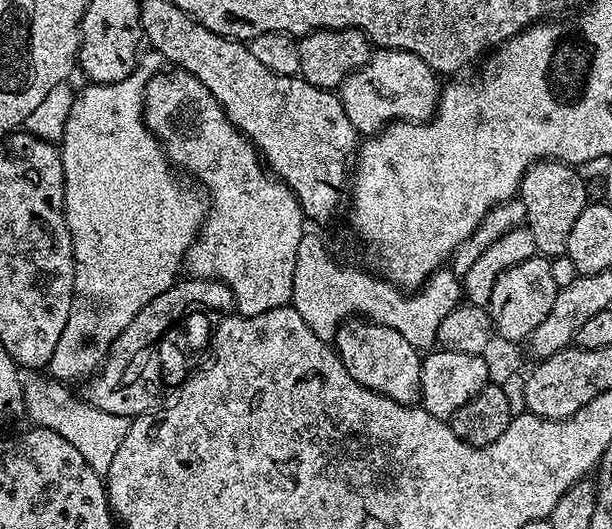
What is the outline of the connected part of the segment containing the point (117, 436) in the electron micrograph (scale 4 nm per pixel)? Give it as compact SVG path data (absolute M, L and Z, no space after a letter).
M43 373L26 376L22 382L22 389L26 418L29 417L36 428L62 435L63 439L67 439L78 448L80 455L87 460L92 470L102 477L106 476L112 460L115 459L115 452L119 451L119 446L126 437L128 418L99 411L84 400L71 399L67 391L68 386L64 382Z

